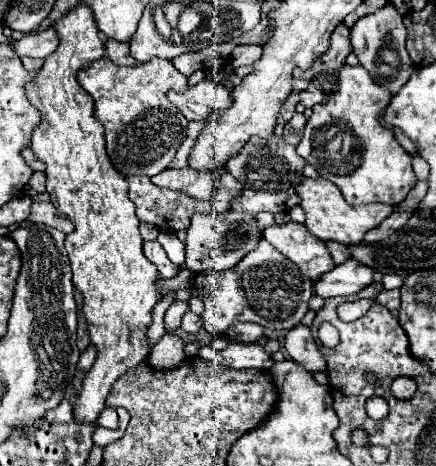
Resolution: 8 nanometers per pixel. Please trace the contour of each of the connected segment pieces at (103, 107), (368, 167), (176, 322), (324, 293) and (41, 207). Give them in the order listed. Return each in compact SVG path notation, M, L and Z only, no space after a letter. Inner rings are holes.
M104 56L100 60L90 62L90 66L82 68L78 72L78 82L94 98L96 118L106 128L108 156L124 176L134 176L134 174L154 176L174 160L176 150L186 138L186 124L184 120L180 122L176 120L176 116L172 120L170 116L170 126L168 126L168 114L160 118L160 114L154 110L154 108L176 108L172 106L172 102L168 102L166 92L168 90L184 92L188 88L186 76L180 74L170 60L152 58L150 62L136 64L136 66L118 66ZM154 128L158 130L154 132Z
M344 64L336 72L334 90L326 94L326 98L324 98L322 104L316 104L312 108L312 116L308 118L306 128L304 128L304 136L302 136L300 144L296 146L296 152L308 164L312 164L322 178L326 178L332 184L336 184L340 188L340 192L344 194L344 198L350 204L384 202L384 204L396 206L396 204L400 204L408 196L408 192L418 182L418 178L414 176L414 170L412 170L412 156L398 144L398 140L394 136L394 130L390 130L390 128L386 128L386 126L380 124L380 118L386 112L390 100L392 100L392 94L384 86L380 86L378 82L374 82L372 76L368 74L368 70L364 70L364 66L360 66L360 64L358 66ZM332 130L344 130L344 140L350 140L352 142L348 152L344 152L342 148L338 150L338 154L336 152L332 152L332 154L330 152L324 152L324 148L334 140Z
M172 302L172 306L166 310L166 316L164 316L164 328L166 332L176 332L180 328L180 318L182 314L188 310L188 304L186 302Z
M348 258L344 264L336 266L328 274L324 274L314 290L322 298L334 298L334 296L346 296L346 294L358 294L362 288L372 284L372 270L364 266L362 262L356 262L354 258Z
M34 202L28 220L34 222L34 224L52 226L52 228L64 232L64 234L70 234L74 230L72 222L66 216L62 216L52 202Z

